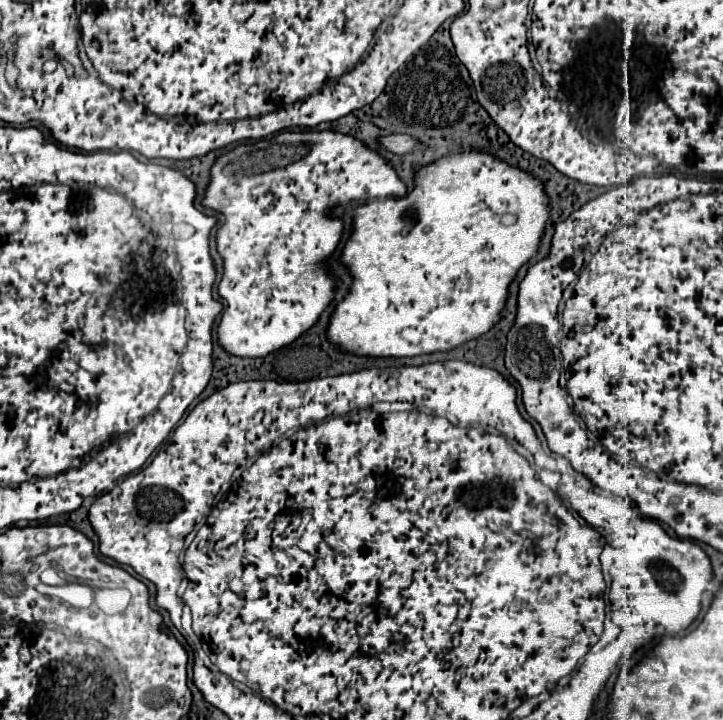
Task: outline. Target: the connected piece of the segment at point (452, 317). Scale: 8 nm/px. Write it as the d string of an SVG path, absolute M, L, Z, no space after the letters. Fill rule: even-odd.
M460 149L458 153L454 153L450 157L444 157L428 167L418 169L416 187L410 195L406 195L402 199L384 199L384 201L378 199L378 201L372 201L372 203L366 203L366 205L360 205L354 209L354 233L342 251L342 261L348 265L350 273L354 275L354 285L350 287L350 293L344 297L344 301L338 303L338 307L332 315L332 321L328 327L330 341L336 343L338 347L342 347L342 351L350 351L356 355L414 357L420 353L448 351L448 349L462 345L468 339L476 339L476 337L484 335L498 321L498 315L506 303L508 285L514 279L516 271L536 253L546 219L548 219L548 203L546 203L546 195L542 195L542 183L538 183L538 179L530 179L524 171L514 171L512 167L506 167L506 163L494 163L494 159L490 159L490 155ZM406 209L416 211L416 215L418 215L416 221L404 221L400 217Z

